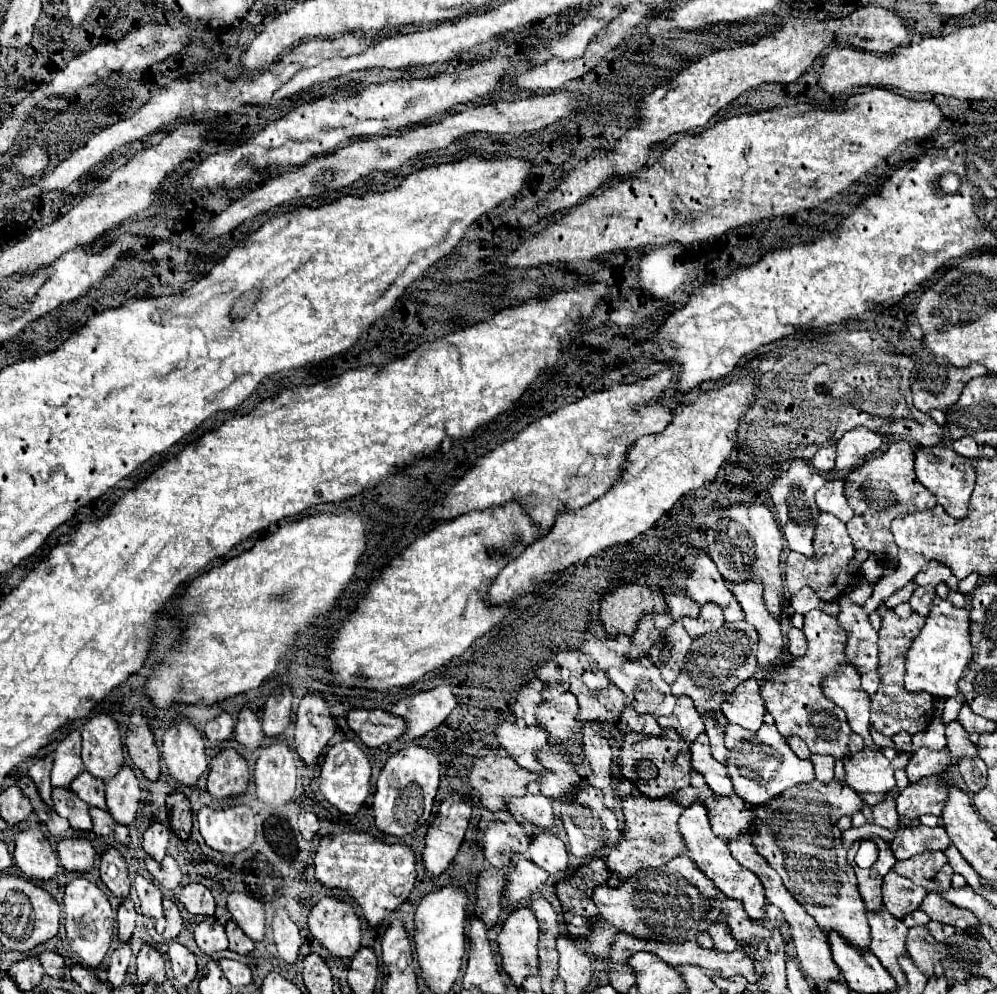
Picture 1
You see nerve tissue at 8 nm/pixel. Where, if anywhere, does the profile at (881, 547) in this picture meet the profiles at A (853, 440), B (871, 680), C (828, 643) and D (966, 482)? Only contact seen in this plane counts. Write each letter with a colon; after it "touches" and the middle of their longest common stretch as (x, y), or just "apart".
A: touches (864, 461)
B: apart
C: apart
D: touches (921, 482)

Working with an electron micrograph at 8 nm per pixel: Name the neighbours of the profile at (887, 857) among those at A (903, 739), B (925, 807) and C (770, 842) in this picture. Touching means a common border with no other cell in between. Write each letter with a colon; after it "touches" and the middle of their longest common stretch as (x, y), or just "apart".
A: apart
B: apart
C: touches (856, 880)

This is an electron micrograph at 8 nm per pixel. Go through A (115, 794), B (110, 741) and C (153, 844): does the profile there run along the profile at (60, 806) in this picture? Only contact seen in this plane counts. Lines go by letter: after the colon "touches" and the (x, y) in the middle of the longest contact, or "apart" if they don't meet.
A: apart
B: apart
C: apart

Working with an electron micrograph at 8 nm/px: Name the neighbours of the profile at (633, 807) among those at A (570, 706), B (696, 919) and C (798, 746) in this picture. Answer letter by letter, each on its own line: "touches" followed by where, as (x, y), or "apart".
A: apart
B: touches (645, 869)
C: apart

